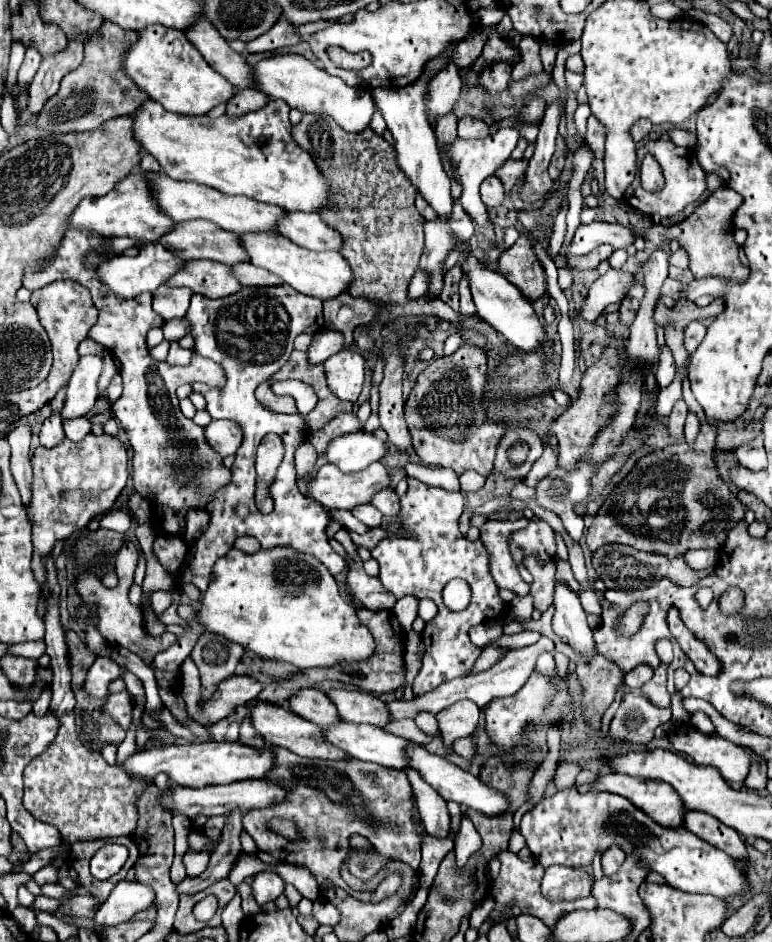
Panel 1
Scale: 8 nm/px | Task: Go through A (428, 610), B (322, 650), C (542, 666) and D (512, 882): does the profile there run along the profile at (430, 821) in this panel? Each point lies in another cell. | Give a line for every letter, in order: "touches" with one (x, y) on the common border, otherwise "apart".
A: apart
B: apart
C: apart
D: apart

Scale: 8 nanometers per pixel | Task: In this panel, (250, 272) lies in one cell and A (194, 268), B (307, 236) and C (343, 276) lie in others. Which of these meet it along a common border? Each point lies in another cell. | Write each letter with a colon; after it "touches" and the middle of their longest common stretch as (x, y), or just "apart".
A: touches (233, 276)
B: apart
C: touches (266, 269)

